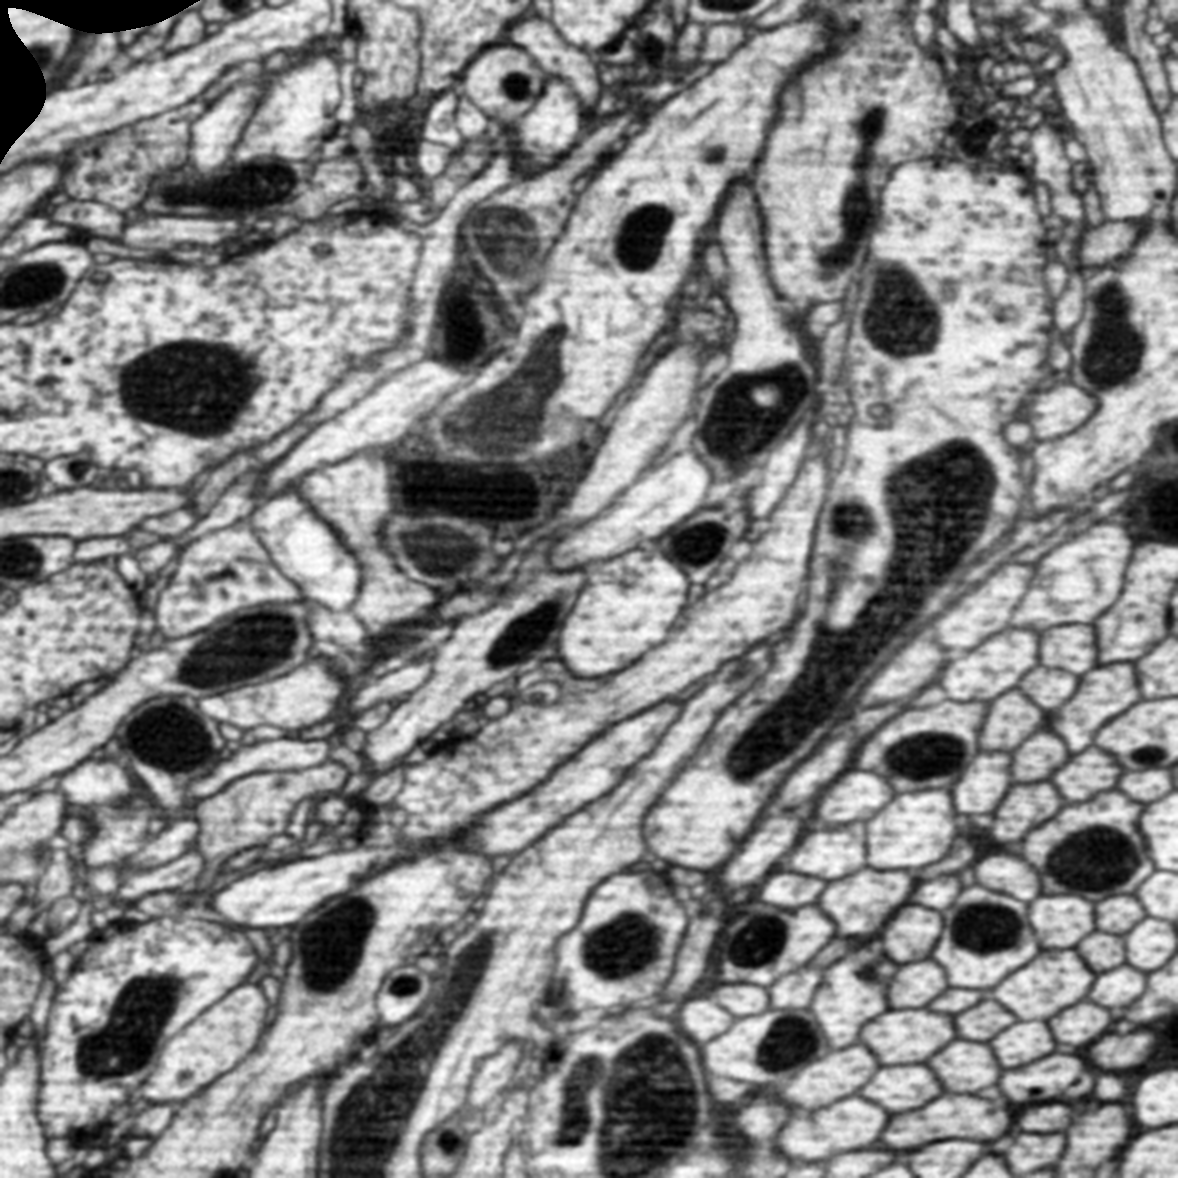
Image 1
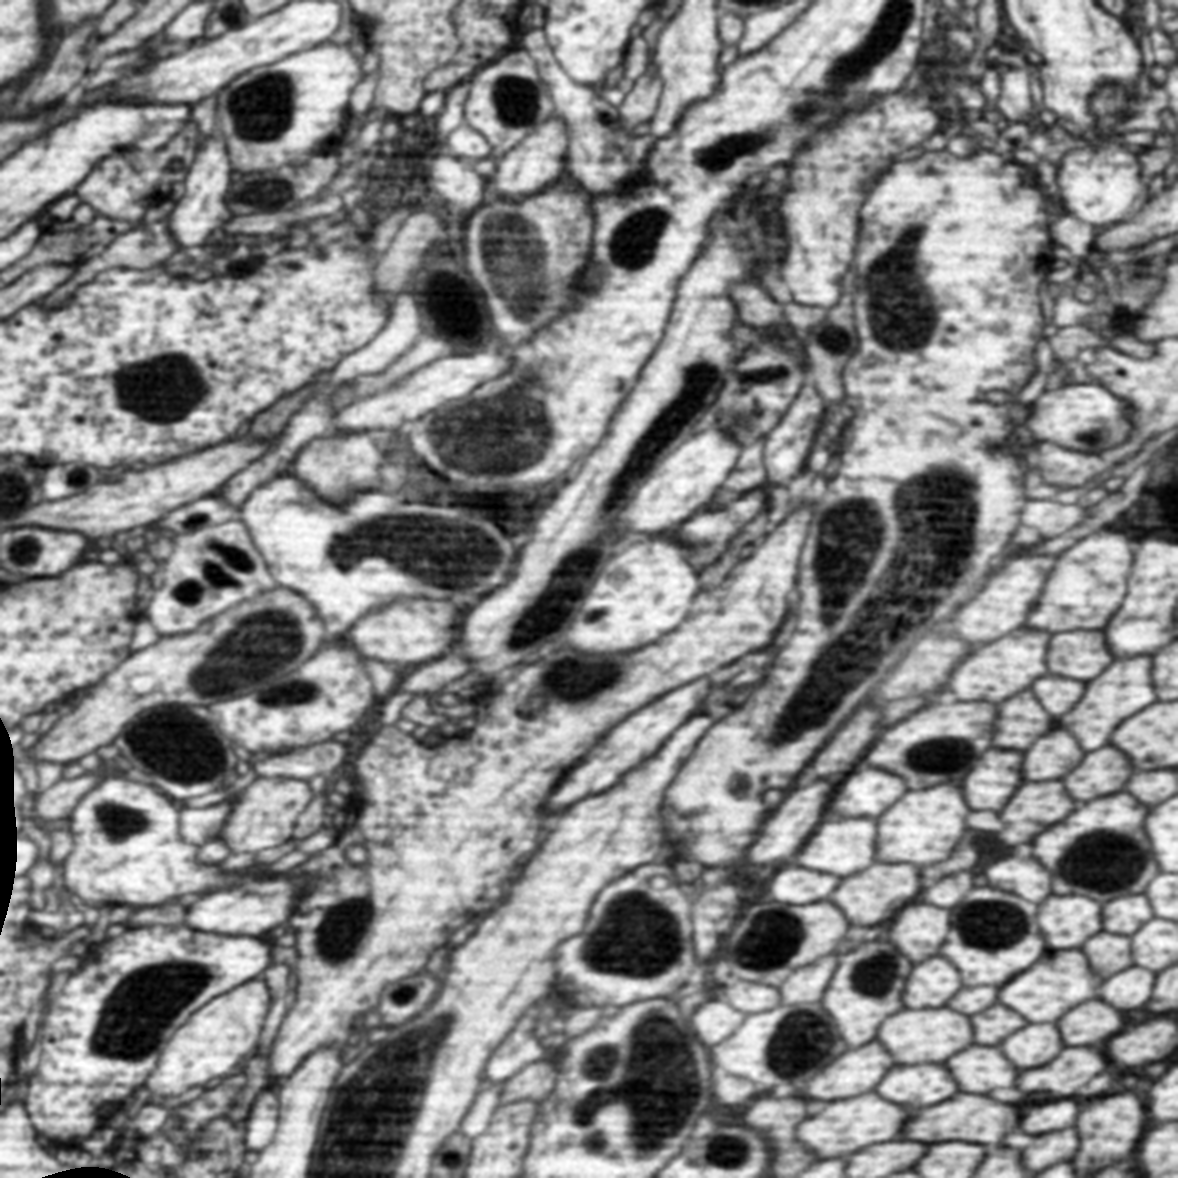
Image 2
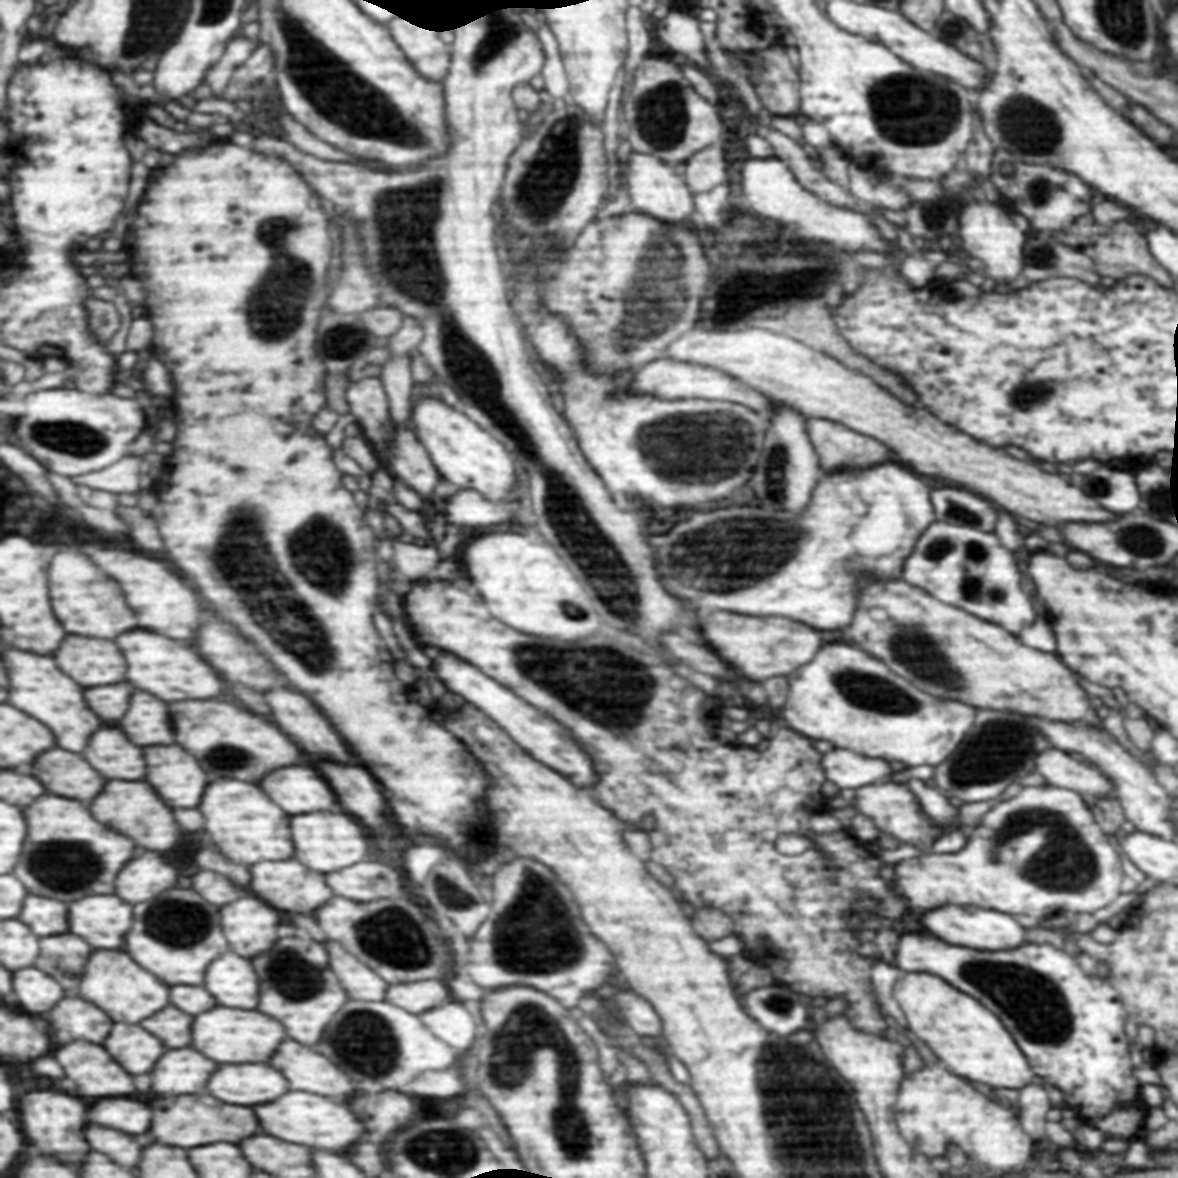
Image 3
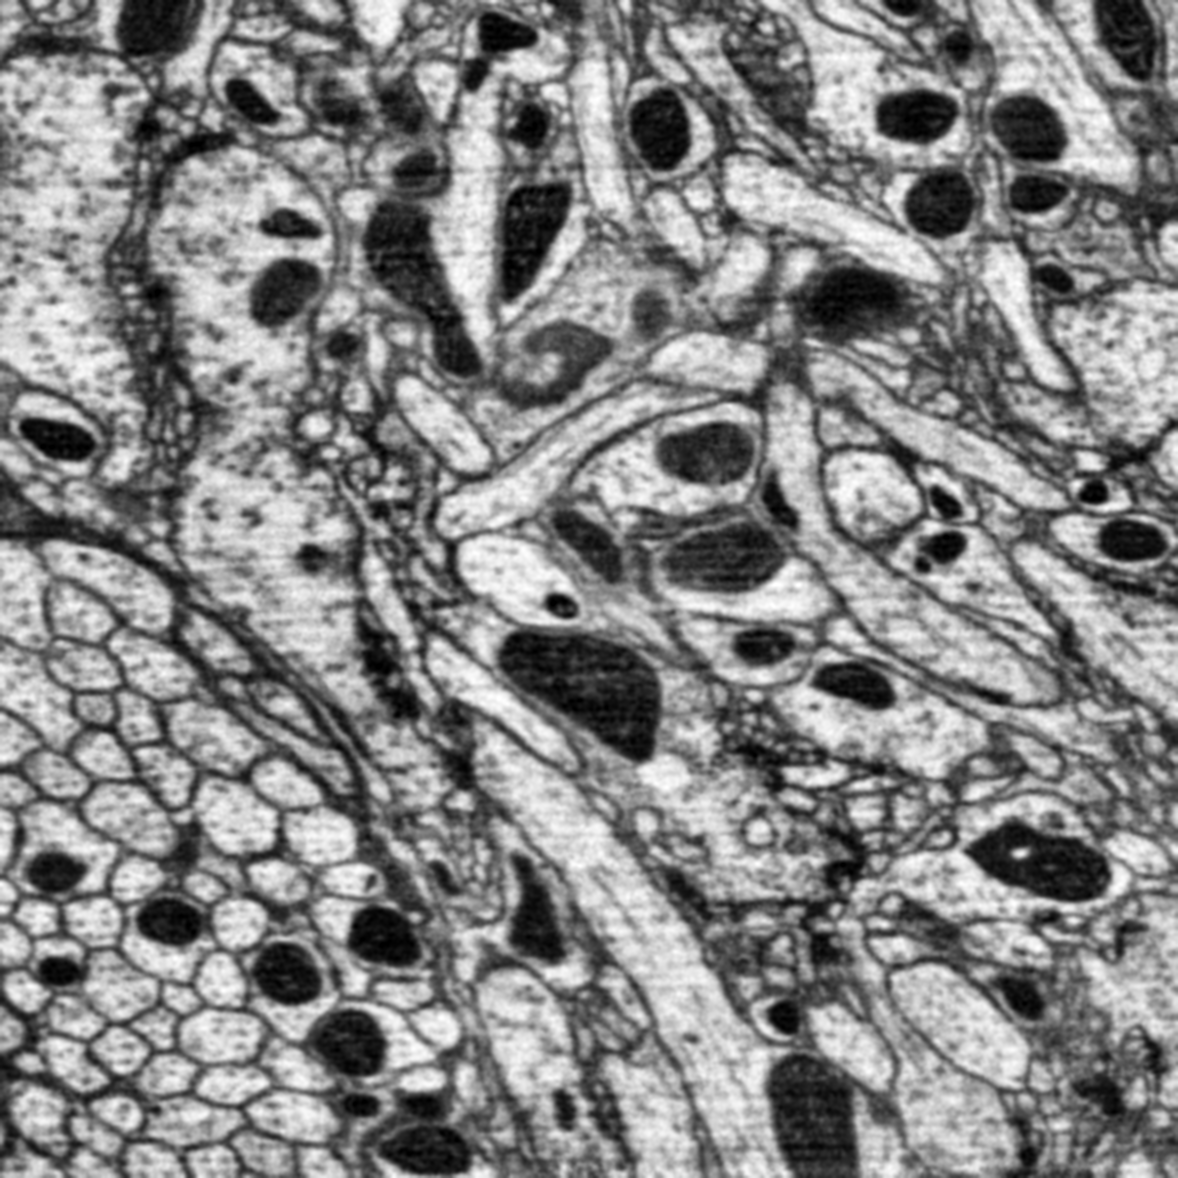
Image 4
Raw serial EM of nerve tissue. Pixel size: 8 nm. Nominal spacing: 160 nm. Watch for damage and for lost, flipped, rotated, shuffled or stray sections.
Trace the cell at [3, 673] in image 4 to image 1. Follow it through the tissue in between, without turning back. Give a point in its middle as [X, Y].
[1104, 692]

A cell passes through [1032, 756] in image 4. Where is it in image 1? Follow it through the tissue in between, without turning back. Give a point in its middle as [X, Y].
[15, 853]

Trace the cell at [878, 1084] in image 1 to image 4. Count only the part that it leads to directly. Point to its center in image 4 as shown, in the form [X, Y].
[222, 1085]

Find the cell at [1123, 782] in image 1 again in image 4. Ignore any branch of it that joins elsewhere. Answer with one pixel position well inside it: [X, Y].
[15, 791]

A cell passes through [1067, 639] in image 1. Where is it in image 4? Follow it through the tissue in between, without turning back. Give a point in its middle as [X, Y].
[87, 668]

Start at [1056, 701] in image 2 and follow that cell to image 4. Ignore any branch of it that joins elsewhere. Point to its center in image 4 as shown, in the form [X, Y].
[99, 709]

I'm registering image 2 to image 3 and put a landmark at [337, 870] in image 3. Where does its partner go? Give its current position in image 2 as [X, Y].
[840, 870]

